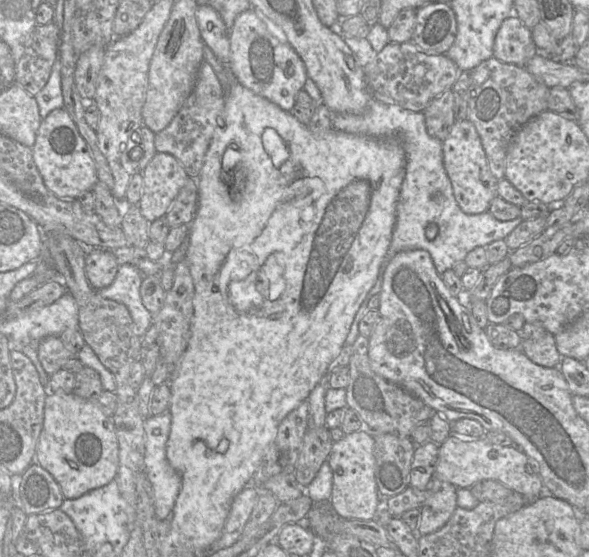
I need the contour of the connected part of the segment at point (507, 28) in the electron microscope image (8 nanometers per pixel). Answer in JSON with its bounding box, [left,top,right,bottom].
[493,16,536,66]

